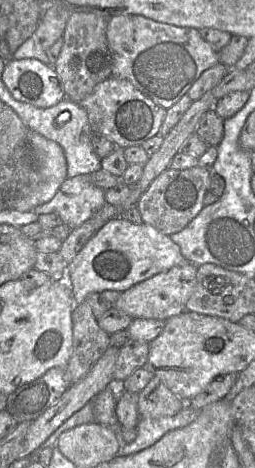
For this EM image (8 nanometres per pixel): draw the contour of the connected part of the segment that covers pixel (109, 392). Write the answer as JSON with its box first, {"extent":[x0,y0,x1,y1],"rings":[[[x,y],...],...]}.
{"extent":[89,378,137,446],"rings":[[[113,378],[106,388],[95,395],[89,402],[92,405],[94,420],[112,429],[119,437],[123,446],[123,444],[130,443],[136,438],[137,427],[132,430],[125,430],[118,421],[115,411],[117,404],[115,382],[121,381],[115,381]]]}

